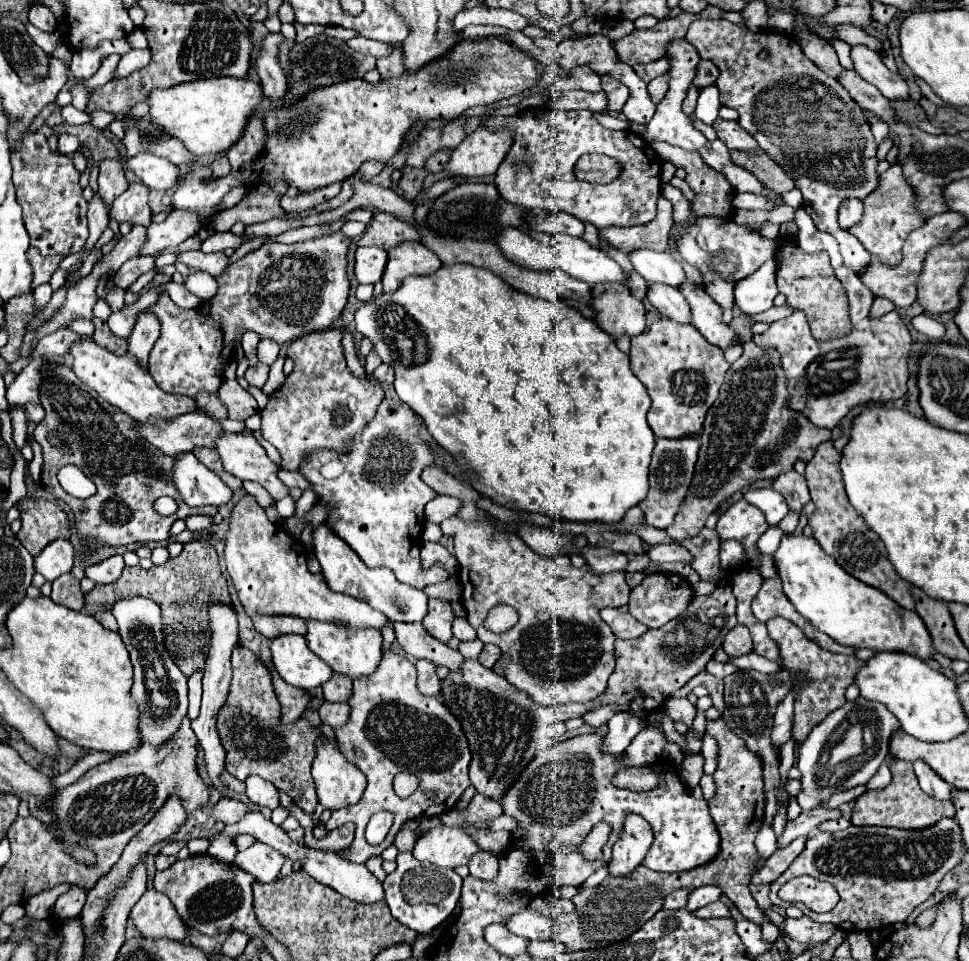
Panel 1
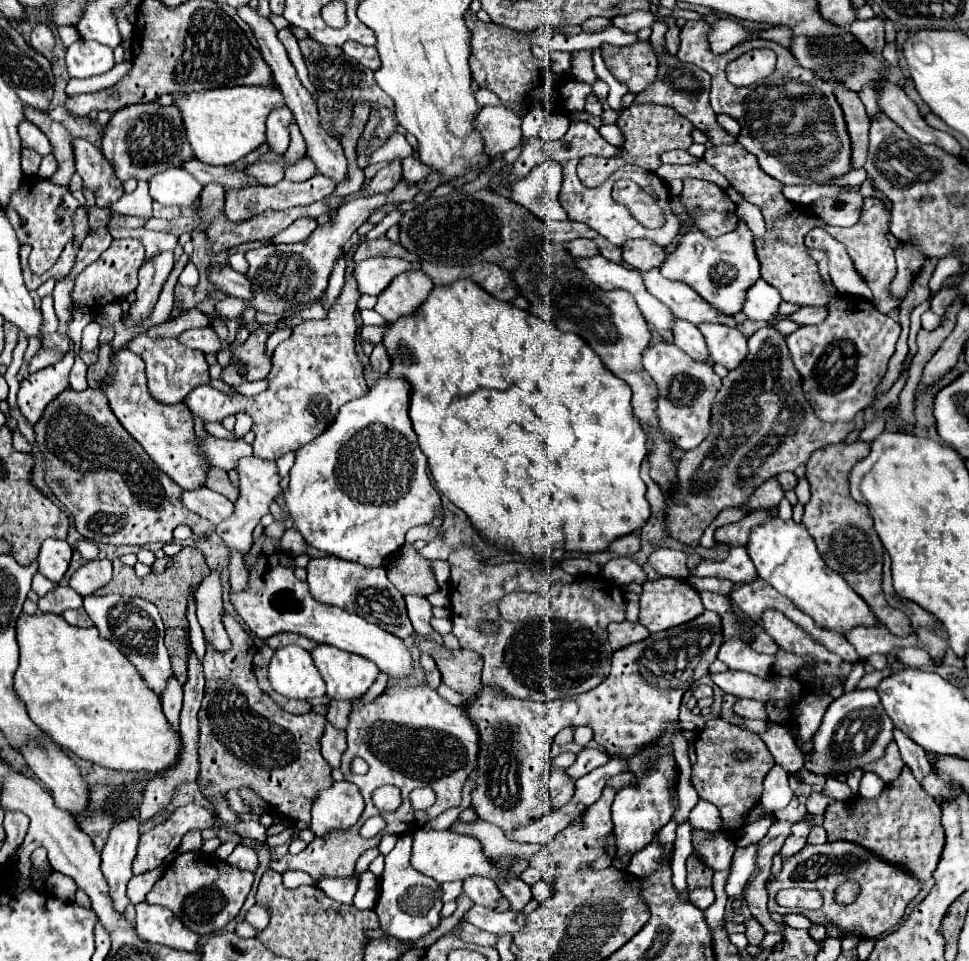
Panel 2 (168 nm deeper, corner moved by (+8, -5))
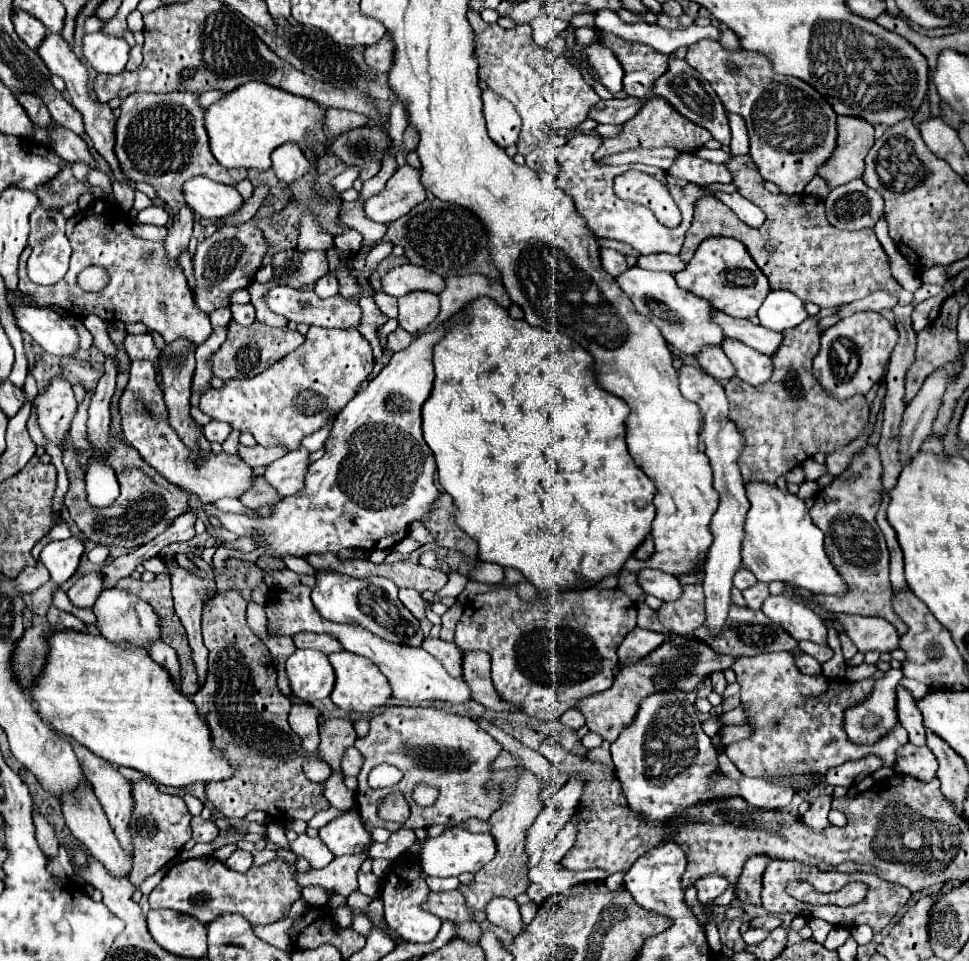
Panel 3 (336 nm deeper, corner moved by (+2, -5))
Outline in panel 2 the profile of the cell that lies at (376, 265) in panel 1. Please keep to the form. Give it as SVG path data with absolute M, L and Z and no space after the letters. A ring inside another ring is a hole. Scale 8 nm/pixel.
M370 257L356 263L354 277L360 293L380 295L396 275L408 269L420 269L420 263L408 263L392 257Z

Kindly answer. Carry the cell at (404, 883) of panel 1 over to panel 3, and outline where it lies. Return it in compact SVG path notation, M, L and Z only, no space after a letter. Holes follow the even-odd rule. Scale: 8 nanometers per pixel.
M398 861L394 871L382 883L384 919L408 943L432 941L436 937L436 933L440 931L442 921L436 915L432 915L428 911L422 911L422 907L420 907L426 901L428 893L430 893L430 889L426 885L426 875L424 875L424 871L422 871L422 867L418 863Z

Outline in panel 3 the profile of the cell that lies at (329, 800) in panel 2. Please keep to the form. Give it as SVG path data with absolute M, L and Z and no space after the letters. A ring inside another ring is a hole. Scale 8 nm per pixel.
M356 809L346 811L342 817L334 819L320 829L320 839L336 855L360 855L372 843L370 833L364 829L364 823Z

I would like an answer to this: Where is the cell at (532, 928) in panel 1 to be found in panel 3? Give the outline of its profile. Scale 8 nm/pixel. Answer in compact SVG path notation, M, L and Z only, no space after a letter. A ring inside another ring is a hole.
M446 891L446 893L428 893L426 911L438 915L442 921L470 921L472 915L466 909L464 897L460 891Z

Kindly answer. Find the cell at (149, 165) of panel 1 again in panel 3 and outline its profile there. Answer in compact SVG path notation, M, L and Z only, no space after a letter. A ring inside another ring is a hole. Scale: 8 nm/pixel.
M192 177L184 183L186 203L204 219L226 219L244 207L236 187L210 181L208 177Z

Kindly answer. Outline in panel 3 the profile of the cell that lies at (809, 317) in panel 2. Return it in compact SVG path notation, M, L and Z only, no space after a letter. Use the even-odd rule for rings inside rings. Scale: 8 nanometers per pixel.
M878 291L878 293L872 293L872 295L864 297L864 299L860 299L860 301L854 301L850 305L844 305L844 309L838 315L840 317L848 317L848 315L852 315L856 311L882 311L882 309L892 309L896 303L898 303L898 299L894 295Z

